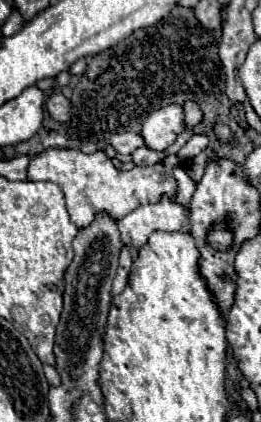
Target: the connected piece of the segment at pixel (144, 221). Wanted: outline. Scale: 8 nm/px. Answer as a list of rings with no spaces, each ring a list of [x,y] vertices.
[[[163,194],[159,202],[145,204],[119,220],[123,244],[131,244],[137,252],[153,230],[181,230],[189,222],[189,208],[179,204],[175,196]]]

